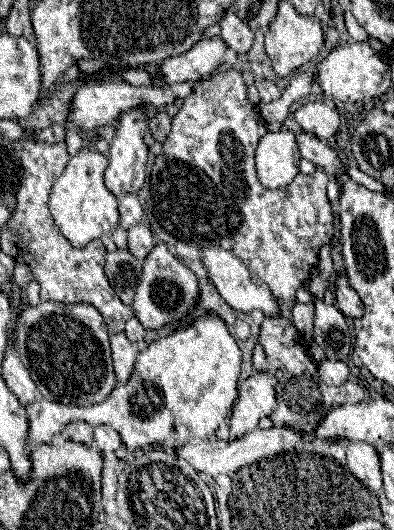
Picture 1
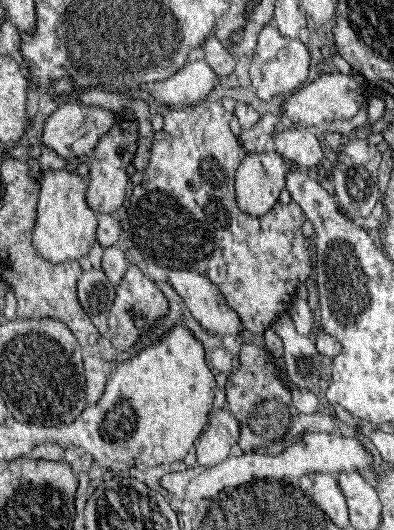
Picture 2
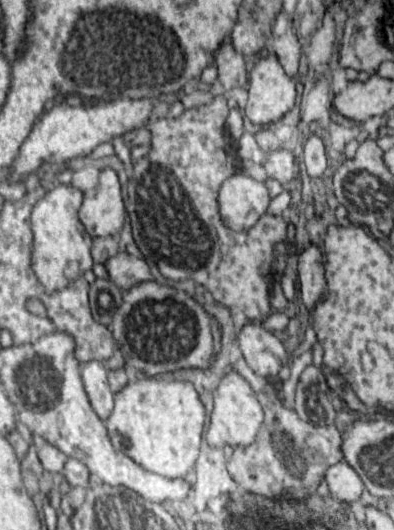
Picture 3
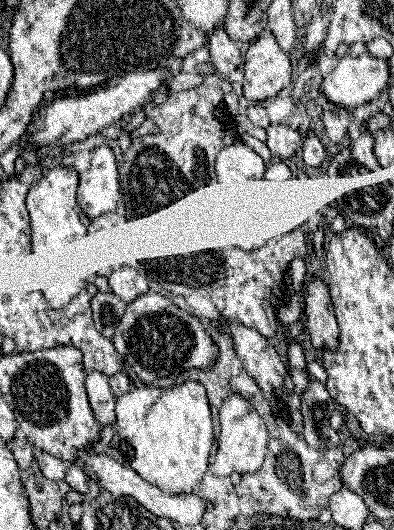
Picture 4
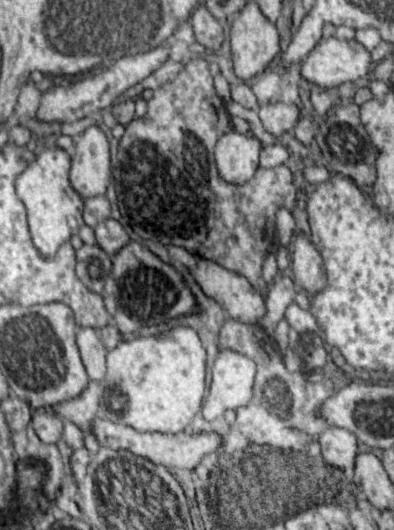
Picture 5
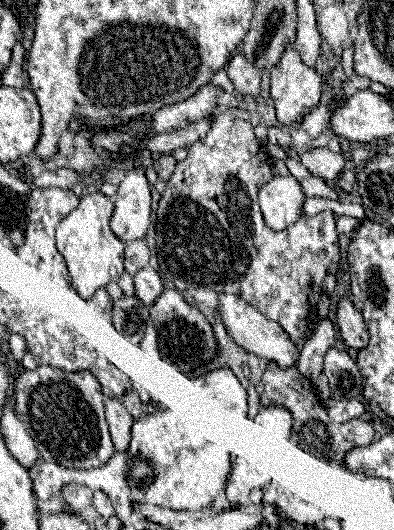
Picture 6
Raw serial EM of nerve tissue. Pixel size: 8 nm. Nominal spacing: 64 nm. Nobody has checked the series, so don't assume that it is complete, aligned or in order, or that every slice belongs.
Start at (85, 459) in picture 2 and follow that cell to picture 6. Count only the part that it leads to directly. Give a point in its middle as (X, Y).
(103, 504)

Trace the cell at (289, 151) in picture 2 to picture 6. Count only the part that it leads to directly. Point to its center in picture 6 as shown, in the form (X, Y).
(323, 163)

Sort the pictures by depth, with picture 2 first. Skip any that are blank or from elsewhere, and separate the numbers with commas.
2, 1, 6, 5, 4, 3

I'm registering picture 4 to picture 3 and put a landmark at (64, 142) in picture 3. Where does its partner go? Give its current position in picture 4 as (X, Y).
(61, 129)

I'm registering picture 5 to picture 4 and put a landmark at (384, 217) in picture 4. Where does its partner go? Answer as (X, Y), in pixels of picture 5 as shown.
(371, 170)

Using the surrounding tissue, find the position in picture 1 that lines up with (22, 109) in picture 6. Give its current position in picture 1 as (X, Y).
(19, 61)

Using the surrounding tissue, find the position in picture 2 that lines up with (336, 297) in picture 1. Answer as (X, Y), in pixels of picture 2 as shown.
(311, 328)

